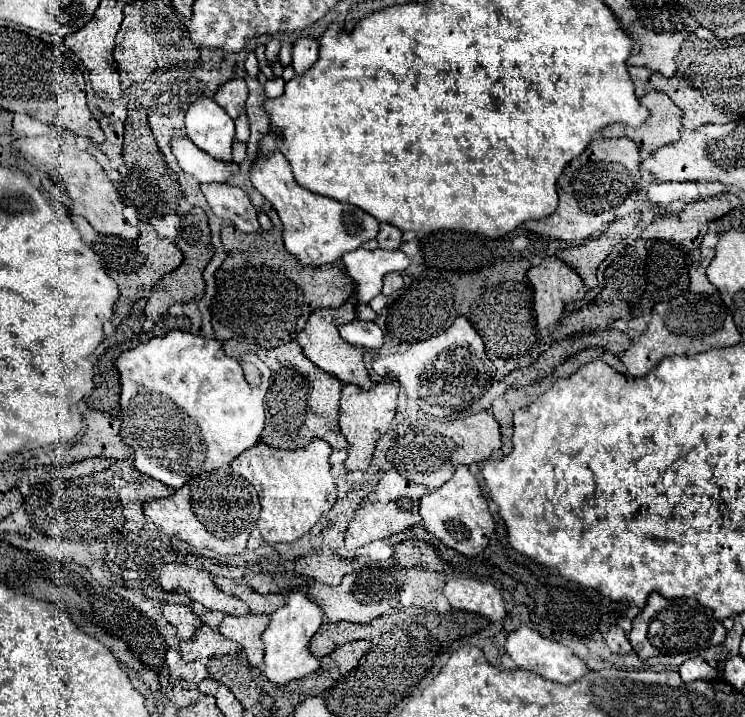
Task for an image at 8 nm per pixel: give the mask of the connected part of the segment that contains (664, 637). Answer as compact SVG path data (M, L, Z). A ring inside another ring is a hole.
M650 593L646 607L632 619L632 631L628 633L630 645L640 659L656 655L678 655L688 651L702 651L712 645L720 645L726 637L726 629L714 619L712 611L702 607L694 599L666 599L660 593Z

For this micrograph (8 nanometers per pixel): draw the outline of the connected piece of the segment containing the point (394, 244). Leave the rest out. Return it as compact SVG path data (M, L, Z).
M380 223L380 231L378 231L378 245L382 249L398 249L400 247L400 239L402 239L402 229L394 227L394 225L388 225L388 223Z

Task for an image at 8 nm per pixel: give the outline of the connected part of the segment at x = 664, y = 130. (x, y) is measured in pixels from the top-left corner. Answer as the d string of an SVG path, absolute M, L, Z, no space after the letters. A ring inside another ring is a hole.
M648 91L644 95L642 105L650 111L650 119L642 123L636 131L632 127L626 127L624 123L616 123L612 127L606 127L602 131L604 137L630 137L632 141L640 143L646 155L652 155L656 149L670 145L680 139L682 135L682 111L672 103L672 99L666 93L660 91Z

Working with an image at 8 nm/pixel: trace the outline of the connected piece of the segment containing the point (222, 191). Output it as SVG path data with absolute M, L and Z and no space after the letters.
M210 183L200 187L214 211L214 215L232 221L240 231L252 233L260 229L256 209L252 207L248 195L236 186L224 183Z

